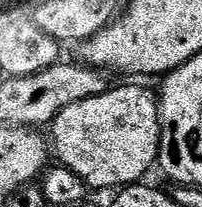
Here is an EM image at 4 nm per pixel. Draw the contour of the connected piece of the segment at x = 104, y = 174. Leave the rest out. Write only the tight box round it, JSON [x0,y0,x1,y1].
[49,84,162,190]

